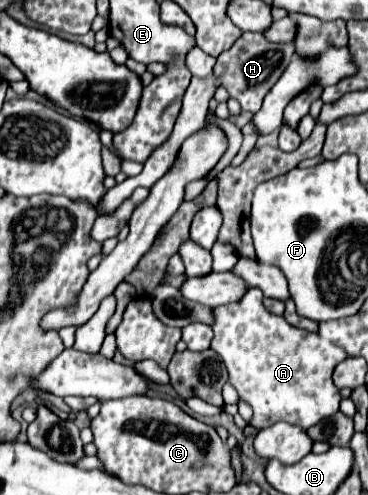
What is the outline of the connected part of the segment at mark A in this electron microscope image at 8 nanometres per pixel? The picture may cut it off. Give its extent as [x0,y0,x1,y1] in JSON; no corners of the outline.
[211,287,347,431]

